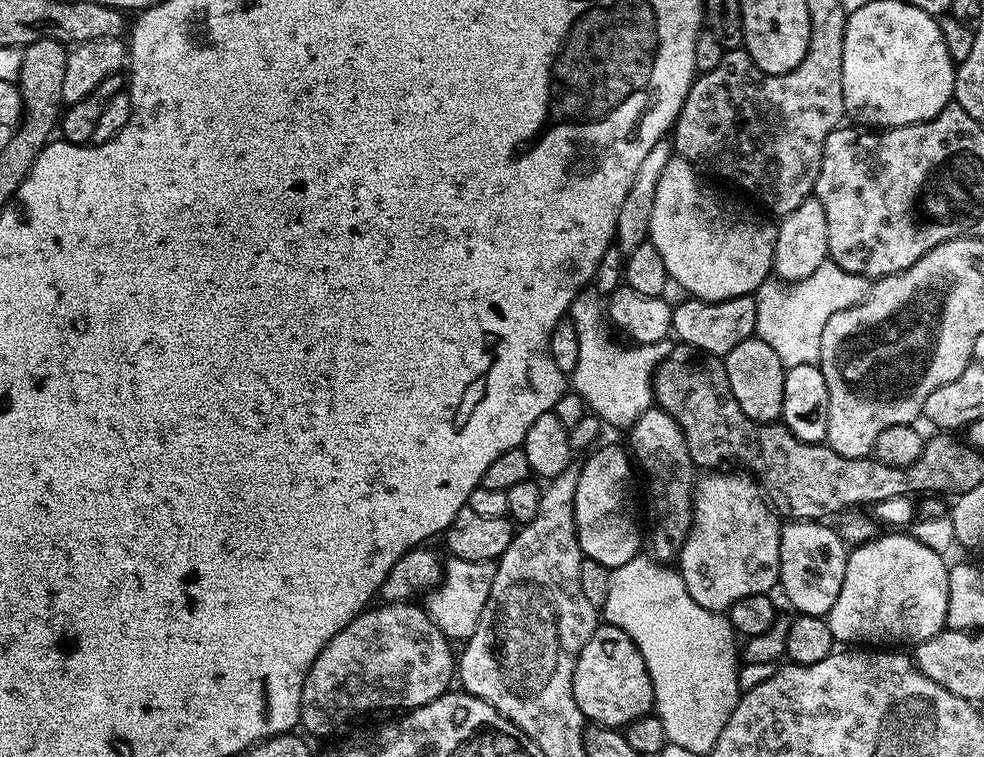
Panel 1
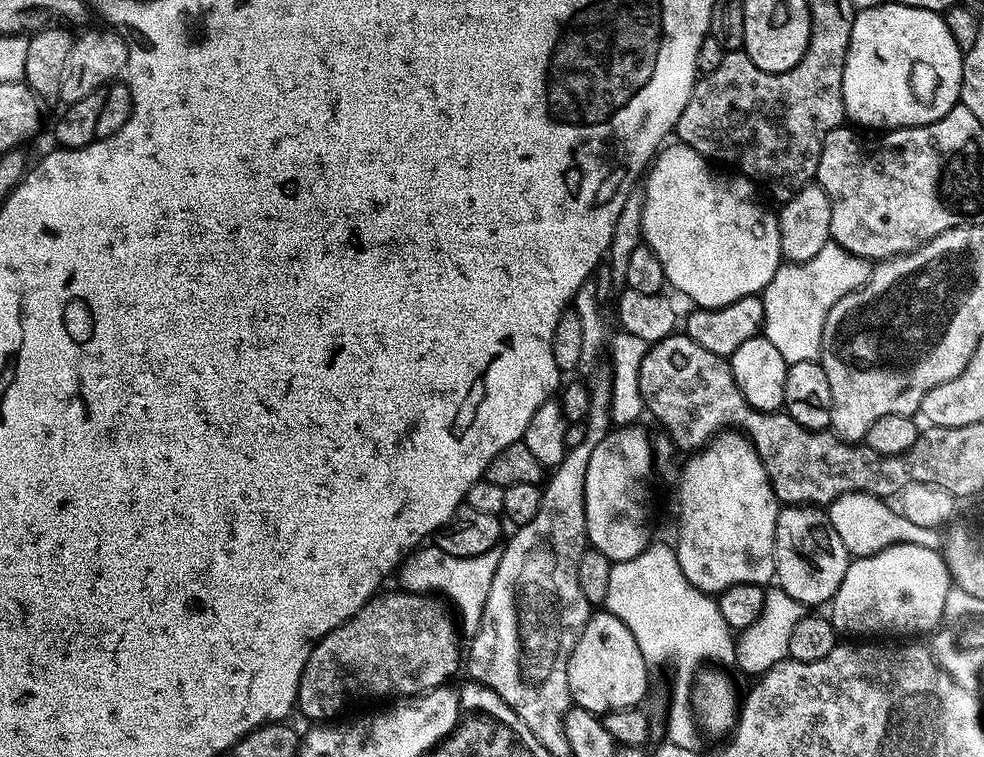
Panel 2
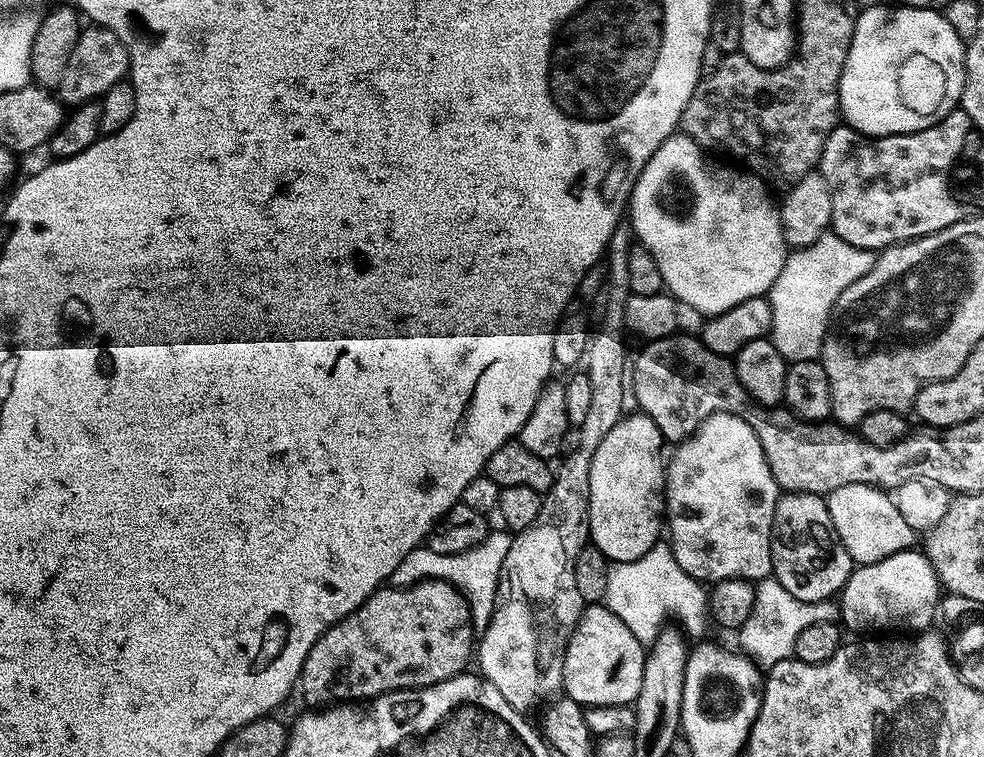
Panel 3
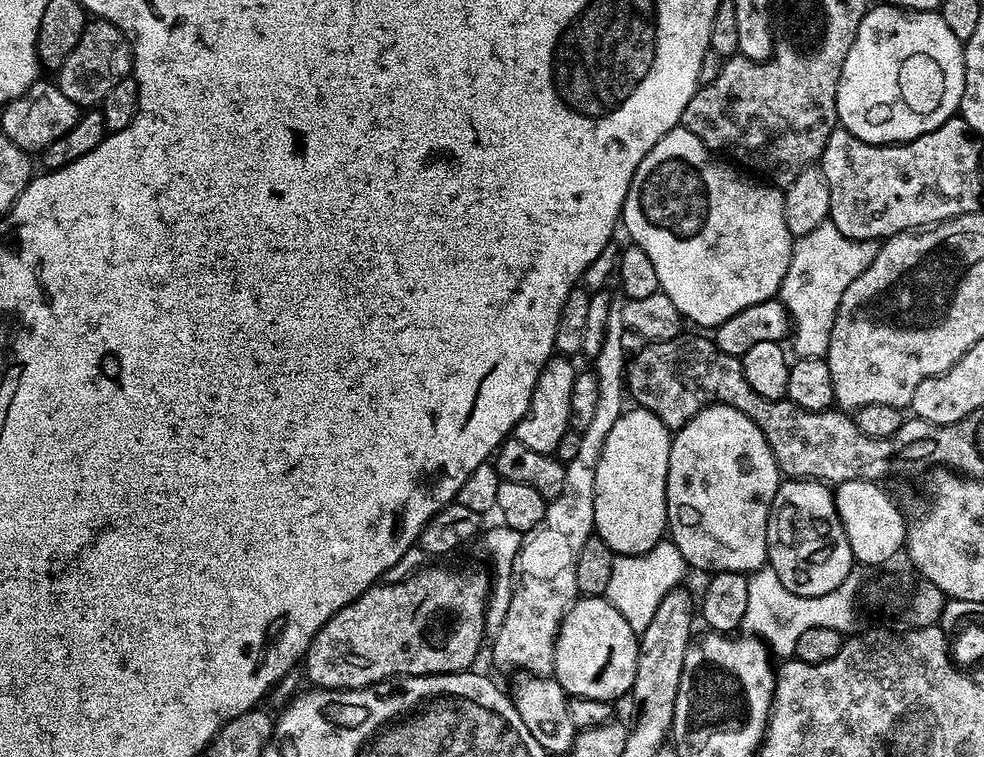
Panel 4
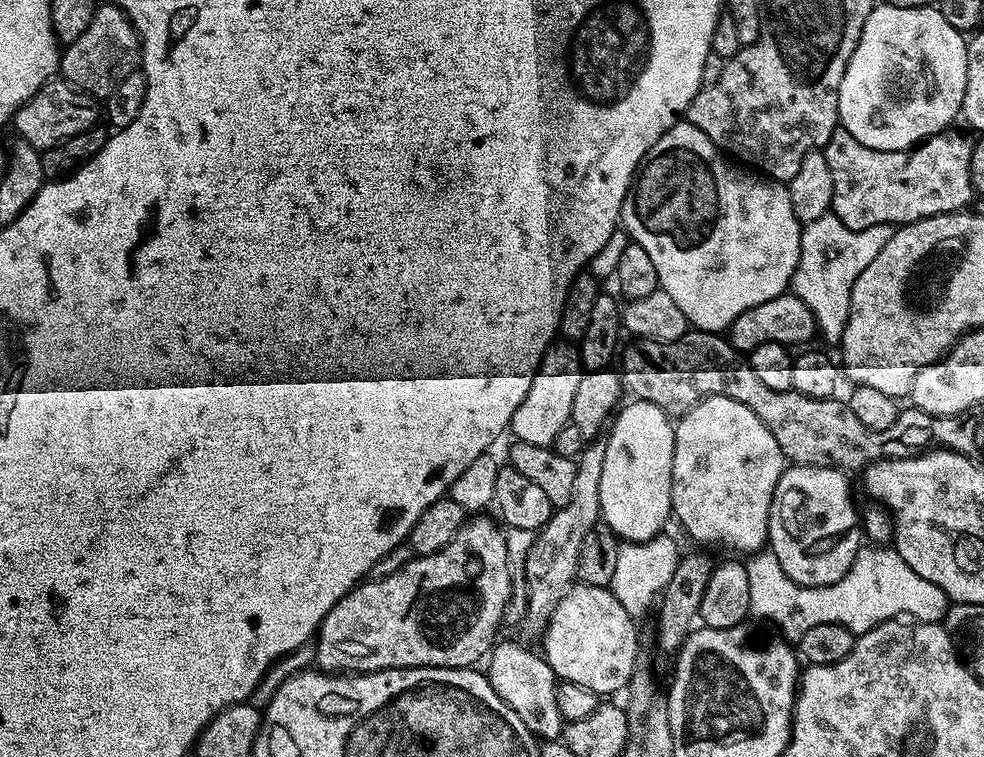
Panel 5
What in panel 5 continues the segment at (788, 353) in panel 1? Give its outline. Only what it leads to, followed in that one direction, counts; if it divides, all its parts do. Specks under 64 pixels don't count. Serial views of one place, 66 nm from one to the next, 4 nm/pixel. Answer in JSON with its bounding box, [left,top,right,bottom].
[790,215,894,346]

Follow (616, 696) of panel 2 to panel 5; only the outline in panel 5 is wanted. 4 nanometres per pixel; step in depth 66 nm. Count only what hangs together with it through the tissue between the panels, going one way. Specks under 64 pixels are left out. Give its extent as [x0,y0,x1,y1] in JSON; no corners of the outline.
[542,583,638,698]

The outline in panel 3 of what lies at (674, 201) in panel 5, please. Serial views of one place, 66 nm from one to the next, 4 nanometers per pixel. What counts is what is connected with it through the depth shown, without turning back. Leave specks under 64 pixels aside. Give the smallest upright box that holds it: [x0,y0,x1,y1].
[630,136,786,318]

